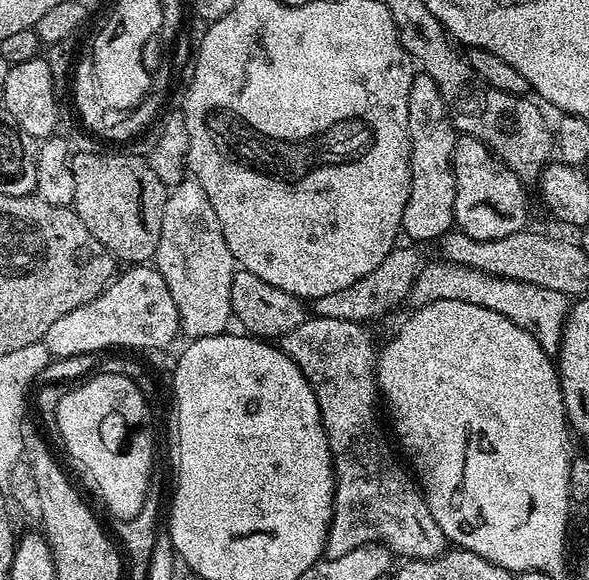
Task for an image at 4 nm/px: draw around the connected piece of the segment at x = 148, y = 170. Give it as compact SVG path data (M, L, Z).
M80 153L72 157L74 173L74 199L71 208L76 210L78 219L106 247L120 263L148 263L153 260L162 232L163 207L166 205L169 186L154 175L151 164L136 153Z

